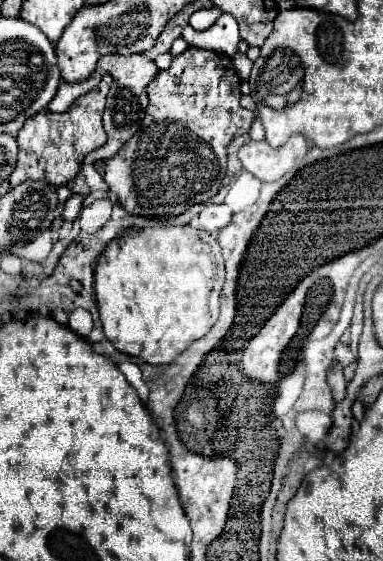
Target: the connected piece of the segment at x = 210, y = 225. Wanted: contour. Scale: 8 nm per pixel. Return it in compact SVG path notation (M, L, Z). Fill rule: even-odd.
M206 204L200 214L200 228L210 230L210 232L222 230L224 226L228 226L230 218L232 218L232 210L226 204L220 204L220 206Z

